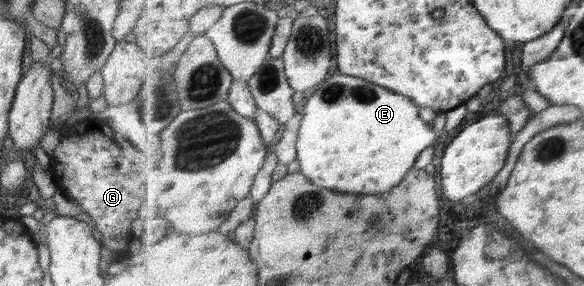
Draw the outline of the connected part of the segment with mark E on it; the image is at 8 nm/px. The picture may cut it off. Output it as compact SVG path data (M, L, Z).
M341 71L312 93L304 110L298 143L299 171L321 187L345 193L373 195L391 191L414 169L421 153L439 139L433 123L424 121L421 107L411 97Z

